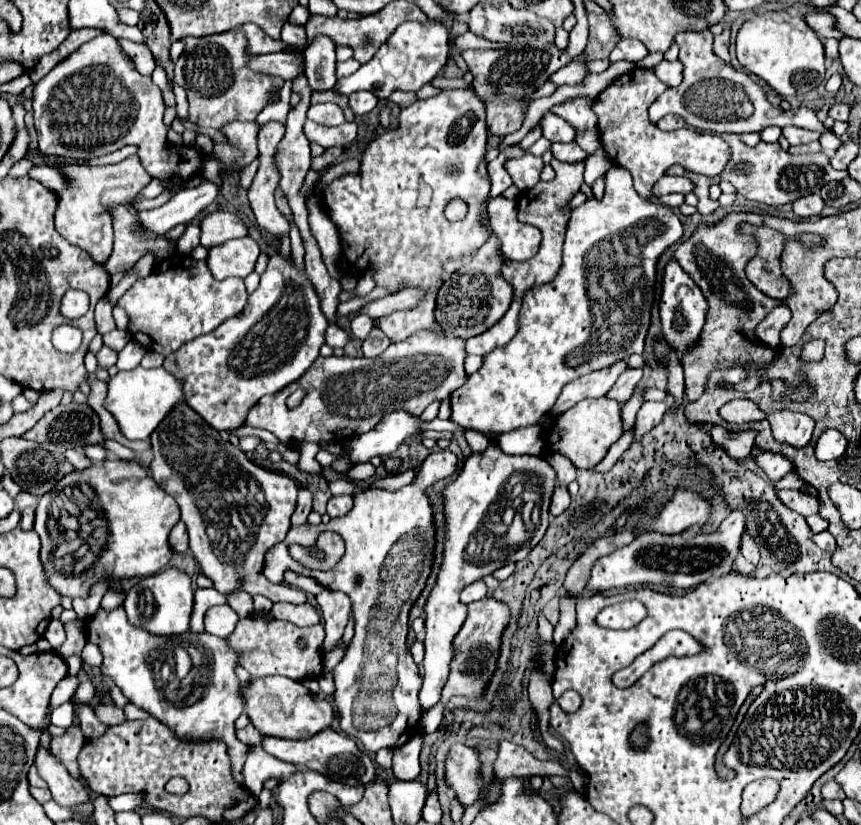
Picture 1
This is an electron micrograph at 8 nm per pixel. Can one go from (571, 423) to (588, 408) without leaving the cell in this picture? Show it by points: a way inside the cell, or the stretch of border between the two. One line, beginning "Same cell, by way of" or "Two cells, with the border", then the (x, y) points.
Same cell, by way of (581, 418)

